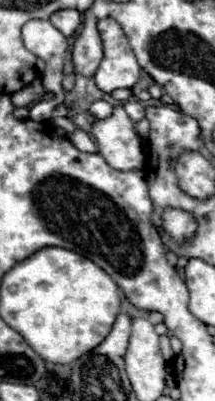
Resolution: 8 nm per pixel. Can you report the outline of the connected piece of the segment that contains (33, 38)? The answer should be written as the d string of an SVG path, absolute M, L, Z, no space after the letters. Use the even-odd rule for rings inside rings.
M31 19L29 23L23 25L23 43L31 53L35 53L47 63L43 77L45 93L53 93L57 103L65 103L65 91L61 87L63 79L61 69L69 47L67 37L59 29L55 29L49 21Z

